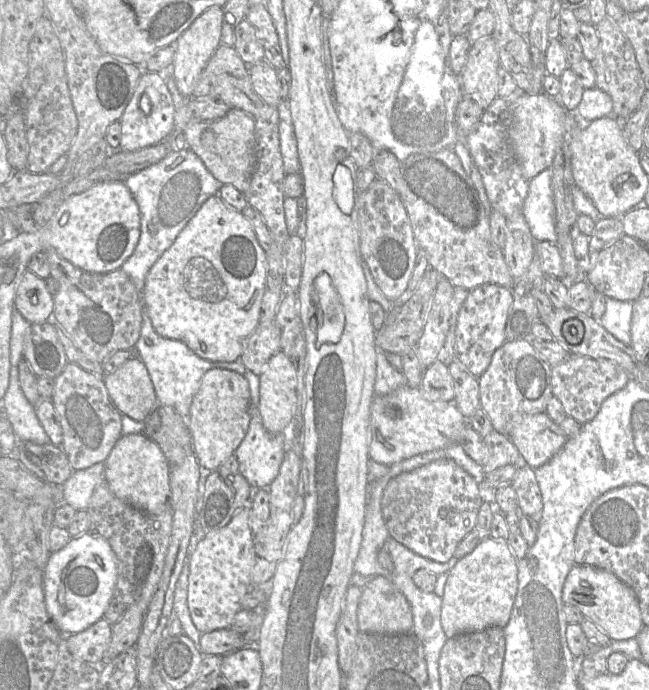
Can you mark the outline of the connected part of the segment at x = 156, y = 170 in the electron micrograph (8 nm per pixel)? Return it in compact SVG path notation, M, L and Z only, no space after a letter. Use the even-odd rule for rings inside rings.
M187 147L176 148L159 162L127 176L124 183L136 201L140 214L140 236L133 253L120 267L138 291L143 290L145 278L153 264L168 249L178 234L195 215L201 205L212 195L219 194L222 185L205 167L202 160Z

